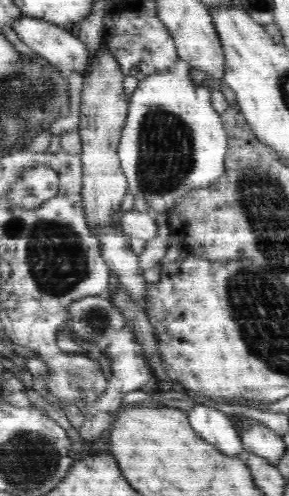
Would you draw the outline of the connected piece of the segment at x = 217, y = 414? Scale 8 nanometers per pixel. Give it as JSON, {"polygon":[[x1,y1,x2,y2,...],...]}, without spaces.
{"polygon":[[198,401,190,412,187,412,187,417,190,427,198,436,218,448,225,456,237,456,246,460,248,453,242,451,242,437,230,416]]}

